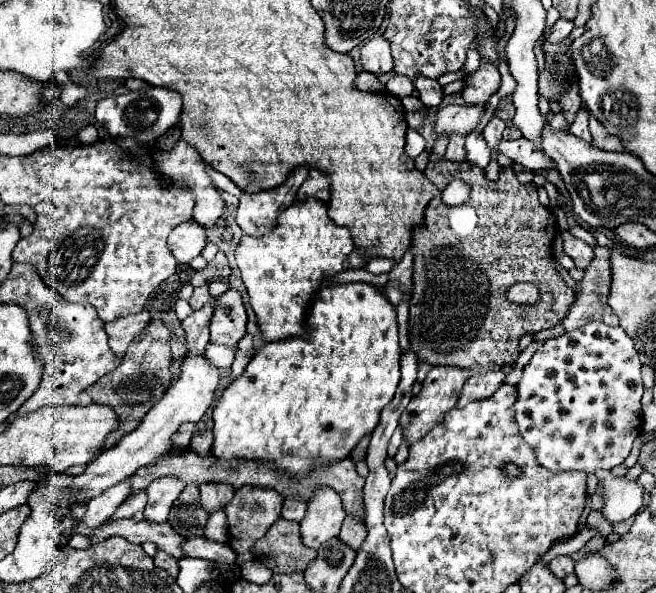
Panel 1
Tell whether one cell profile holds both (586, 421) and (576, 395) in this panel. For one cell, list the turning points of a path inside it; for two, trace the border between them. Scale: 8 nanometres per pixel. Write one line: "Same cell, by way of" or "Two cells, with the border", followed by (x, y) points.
Same cell, by way of (581, 408)

